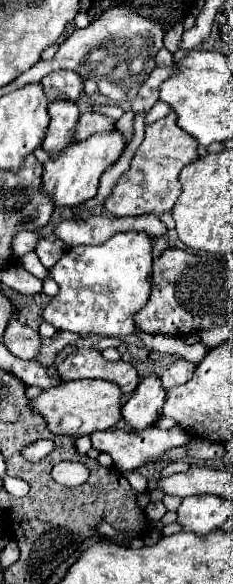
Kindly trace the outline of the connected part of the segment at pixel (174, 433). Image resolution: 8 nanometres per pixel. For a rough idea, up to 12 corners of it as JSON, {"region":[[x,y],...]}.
{"region":[[174,427],[96,431],[92,447],[130,471],[192,437]]}

